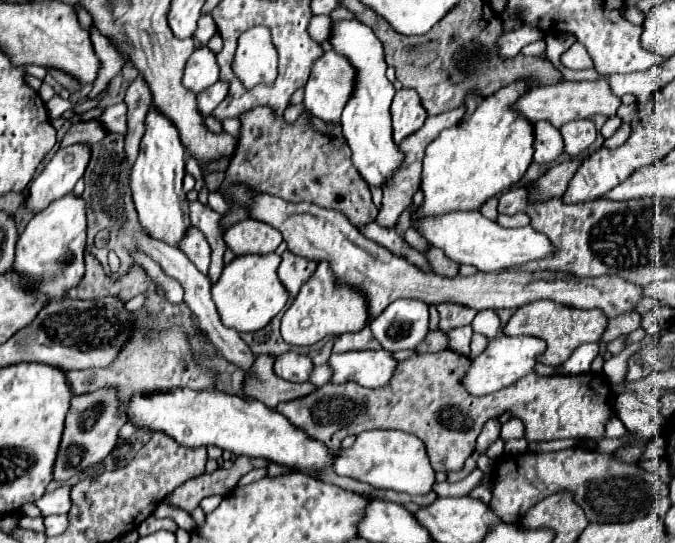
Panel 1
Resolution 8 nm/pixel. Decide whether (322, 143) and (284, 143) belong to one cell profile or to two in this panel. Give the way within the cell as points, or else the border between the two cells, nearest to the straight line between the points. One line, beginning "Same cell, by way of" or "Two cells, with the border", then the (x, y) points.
Same cell, by way of (314, 147), (289, 159)

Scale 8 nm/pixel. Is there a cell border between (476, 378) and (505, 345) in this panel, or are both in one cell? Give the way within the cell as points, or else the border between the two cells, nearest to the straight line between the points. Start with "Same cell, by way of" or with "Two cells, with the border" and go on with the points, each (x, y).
Same cell, by way of (485, 374)

